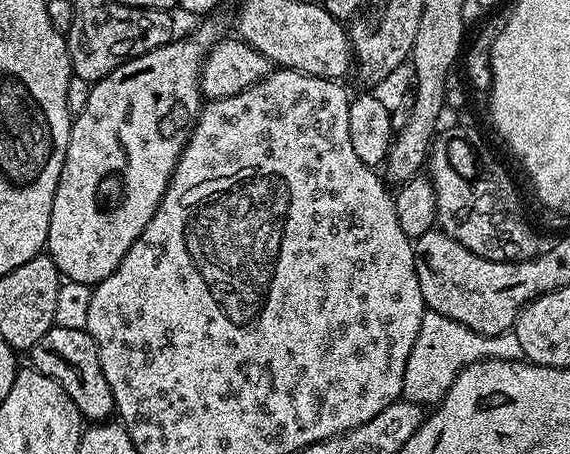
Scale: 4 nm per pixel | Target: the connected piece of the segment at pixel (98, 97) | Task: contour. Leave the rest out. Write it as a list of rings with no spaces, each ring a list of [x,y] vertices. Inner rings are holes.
[[[206,18],[194,35],[186,39],[177,37],[159,49],[151,49],[151,53],[143,53],[143,57],[119,65],[119,69],[90,86],[87,109],[75,116],[69,128],[67,153],[51,205],[47,253],[68,282],[90,285],[103,282],[119,261],[127,257],[127,249],[131,249],[139,233],[147,229],[147,221],[155,217],[159,201],[169,188],[169,178],[187,145],[189,132],[201,114],[201,68],[206,55],[223,35],[215,20]]]

